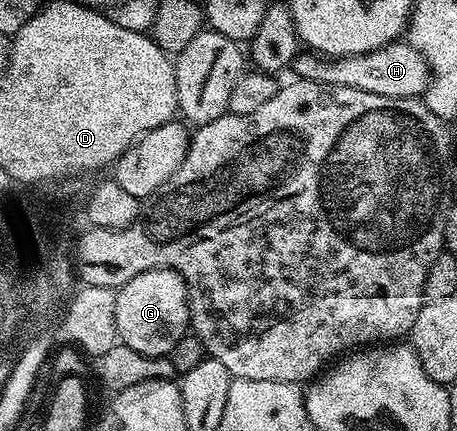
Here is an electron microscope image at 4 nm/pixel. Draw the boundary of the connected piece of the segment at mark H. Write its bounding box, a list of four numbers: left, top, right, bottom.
[294,40,432,98]

